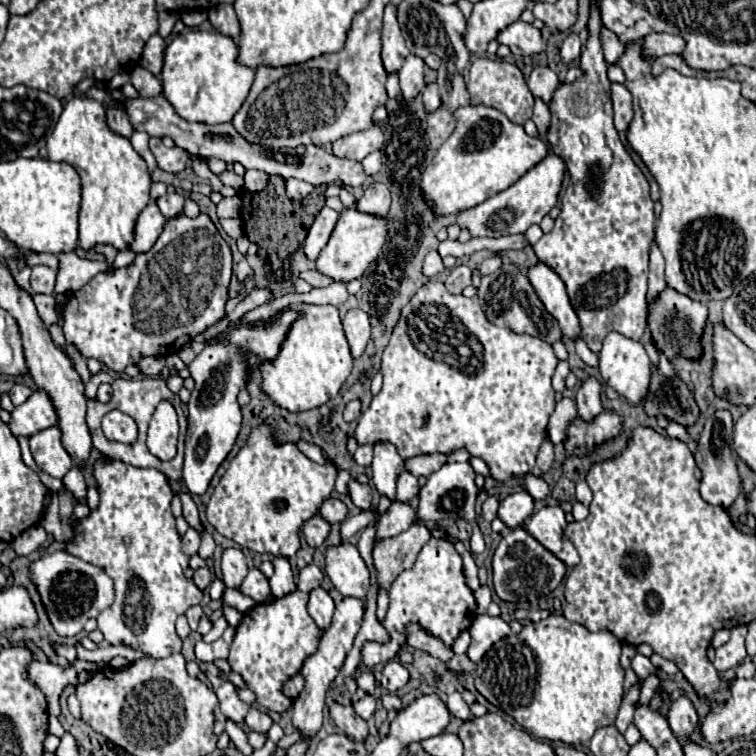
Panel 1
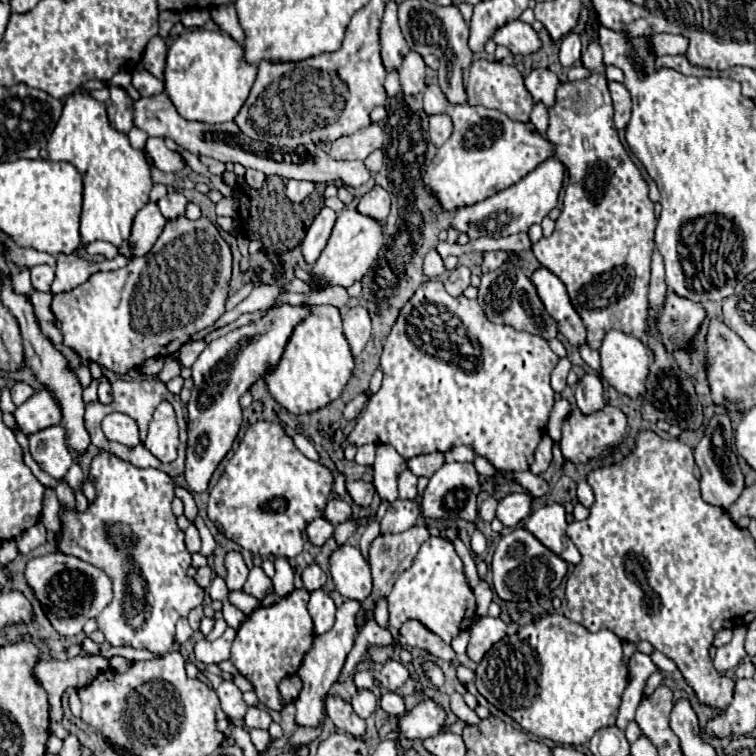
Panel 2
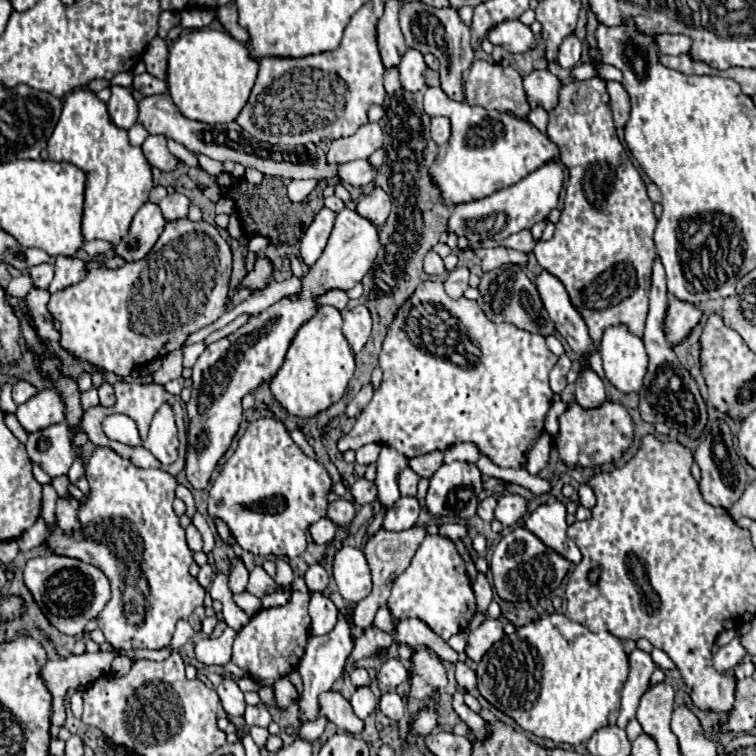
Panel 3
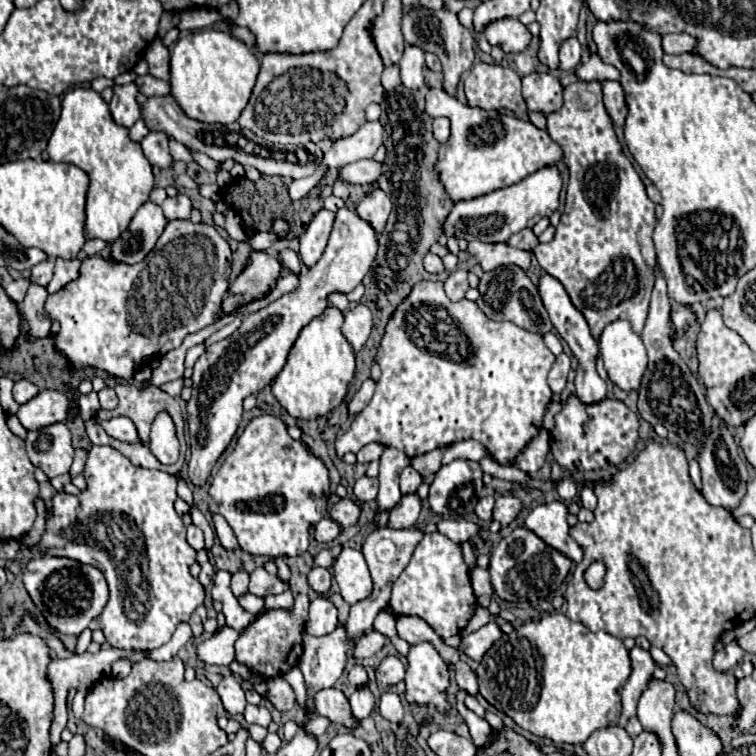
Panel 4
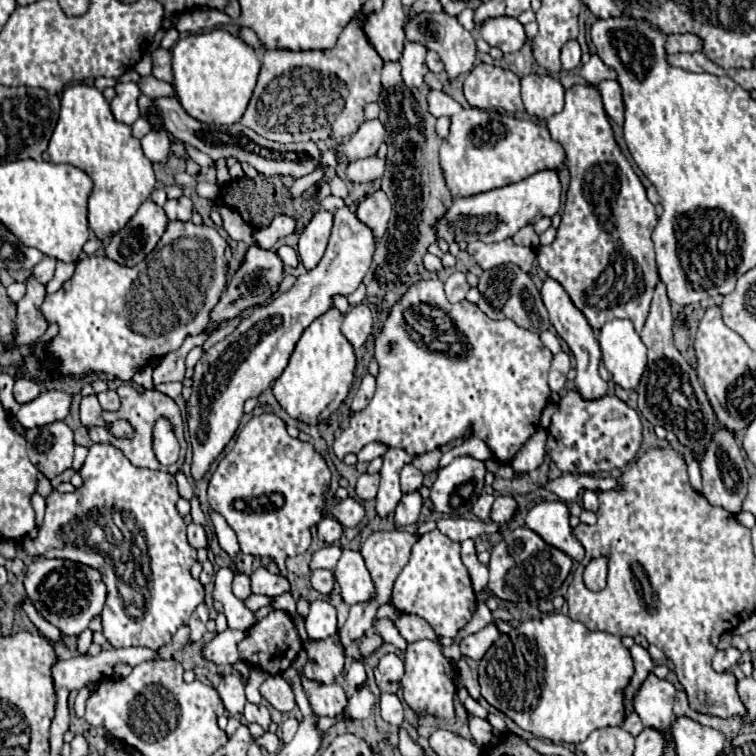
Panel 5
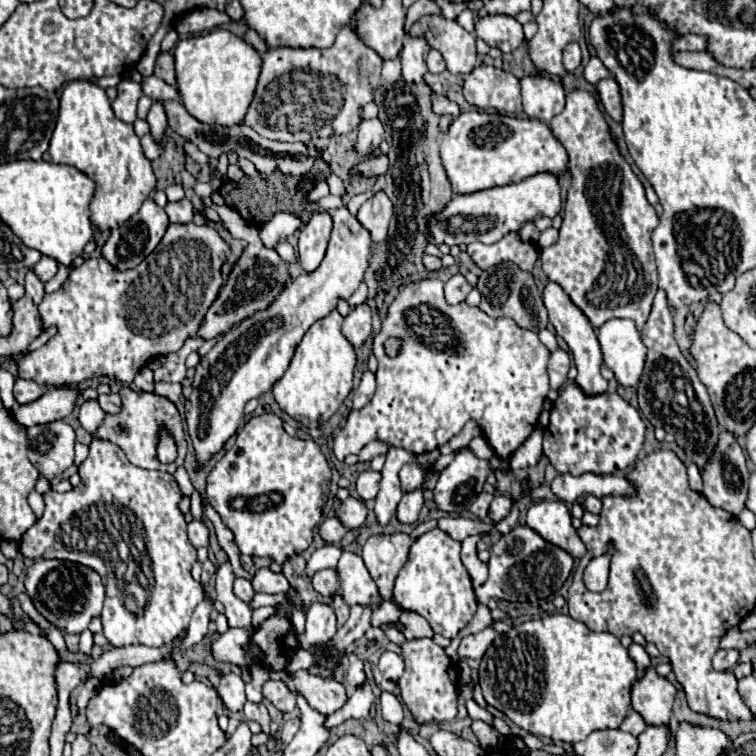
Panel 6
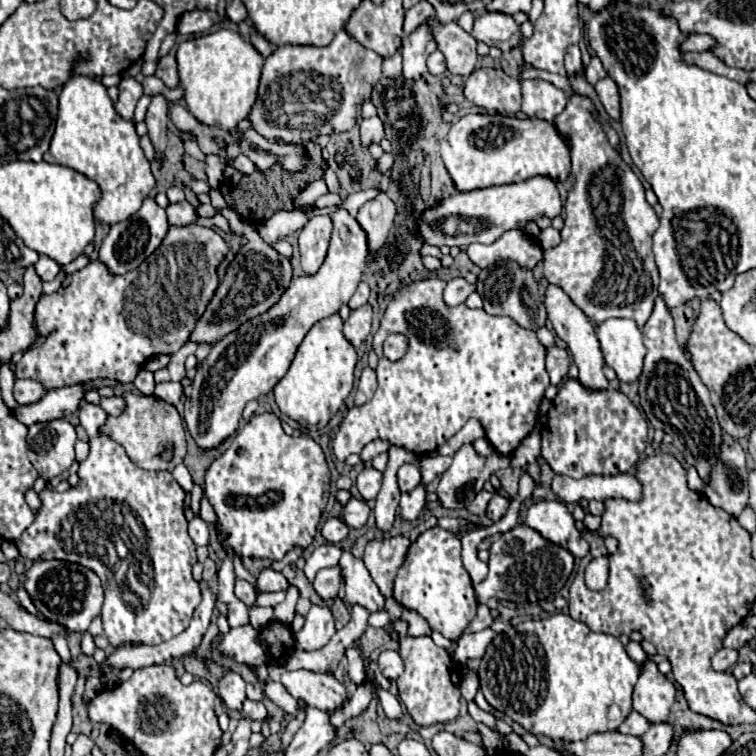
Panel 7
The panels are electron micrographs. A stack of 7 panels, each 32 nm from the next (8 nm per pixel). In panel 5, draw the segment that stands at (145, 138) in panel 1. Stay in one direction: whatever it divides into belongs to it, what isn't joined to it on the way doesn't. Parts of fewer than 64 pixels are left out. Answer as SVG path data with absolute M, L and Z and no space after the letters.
M140 117L134 124L131 126L132 135L137 138L143 138L148 132L151 131L151 126L146 118Z

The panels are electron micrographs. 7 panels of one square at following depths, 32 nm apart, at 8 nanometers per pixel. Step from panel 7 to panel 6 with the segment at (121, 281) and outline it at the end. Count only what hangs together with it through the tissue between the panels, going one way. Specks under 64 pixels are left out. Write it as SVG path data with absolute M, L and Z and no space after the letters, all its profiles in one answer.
M170 224L160 244L142 264L132 270L118 270L102 256L88 256L84 264L74 268L70 278L54 294L46 294L40 302L40 316L44 328L56 326L58 334L50 338L42 348L28 352L18 360L18 376L30 378L40 386L76 384L94 376L108 376L130 384L140 368L158 356L166 356L182 348L188 336L194 336L214 300L224 286L222 264L230 256L230 246L220 238L212 226Z

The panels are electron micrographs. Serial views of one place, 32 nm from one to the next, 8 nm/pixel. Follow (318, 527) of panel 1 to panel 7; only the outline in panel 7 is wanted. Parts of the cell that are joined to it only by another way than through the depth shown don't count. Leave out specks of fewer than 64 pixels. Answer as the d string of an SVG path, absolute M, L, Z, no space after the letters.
M328 518L322 526L322 536L326 538L326 542L330 544L338 544L348 536L350 528L340 520L340 518Z

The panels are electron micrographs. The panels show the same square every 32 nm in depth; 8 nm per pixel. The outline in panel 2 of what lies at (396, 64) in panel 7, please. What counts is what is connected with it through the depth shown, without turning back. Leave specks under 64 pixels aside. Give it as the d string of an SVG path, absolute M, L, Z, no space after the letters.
M388 72L388 76L386 76L386 84L384 84L384 88L386 88L386 92L388 92L388 96L392 98L392 96L396 96L398 92L400 92L400 82L398 82L398 72Z

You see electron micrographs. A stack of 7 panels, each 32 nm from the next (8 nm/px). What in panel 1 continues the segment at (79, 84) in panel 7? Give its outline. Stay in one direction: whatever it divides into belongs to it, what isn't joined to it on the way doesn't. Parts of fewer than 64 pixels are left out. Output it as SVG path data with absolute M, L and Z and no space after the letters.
M74 96L66 102L64 112L48 138L48 158L66 162L76 168L82 180L82 202L78 216L78 246L92 250L96 244L108 244L124 250L134 242L134 224L138 214L150 202L150 174L146 162L132 148L130 140L116 136L106 124L104 104Z

